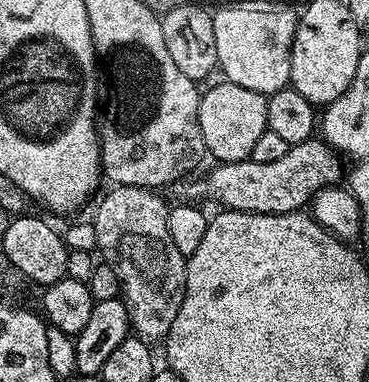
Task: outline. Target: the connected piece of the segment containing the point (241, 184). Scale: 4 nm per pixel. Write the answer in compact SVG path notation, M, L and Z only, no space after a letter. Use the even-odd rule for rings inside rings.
M312 137L303 143L293 144L288 153L284 153L284 157L279 157L276 161L262 163L249 158L235 163L218 163L203 179L179 181L173 184L172 191L186 201L211 199L212 202L219 203L219 208L228 211L261 215L292 213L303 210L319 191L343 182L344 167L342 171L341 161L343 162L335 148L328 146L321 138Z

